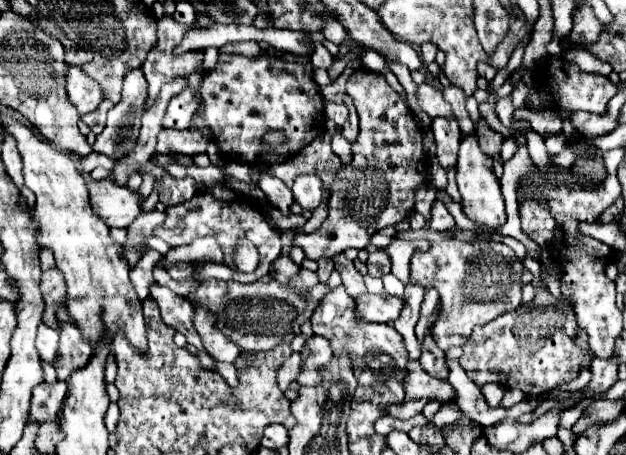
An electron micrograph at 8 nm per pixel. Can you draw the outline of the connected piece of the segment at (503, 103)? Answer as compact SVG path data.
M502 96L496 100L496 114L500 118L502 124L506 126L512 126L516 120L514 120L514 104L512 104L512 96Z

